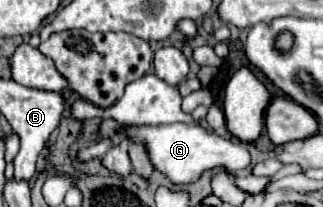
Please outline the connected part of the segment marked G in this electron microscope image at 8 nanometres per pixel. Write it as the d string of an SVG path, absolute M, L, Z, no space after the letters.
M197 124L131 126L127 136L133 142L145 144L153 166L159 168L177 186L185 186L187 182L197 180L201 172L205 172L213 166L223 166L227 172L231 172L235 168L249 168L251 166L251 156L243 146L237 146L231 140L221 138L217 134L209 134Z

